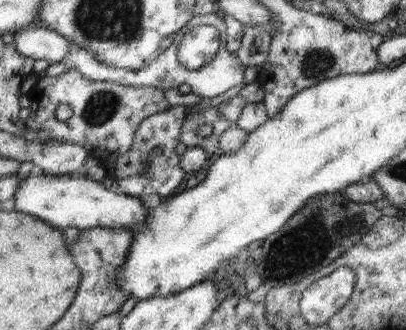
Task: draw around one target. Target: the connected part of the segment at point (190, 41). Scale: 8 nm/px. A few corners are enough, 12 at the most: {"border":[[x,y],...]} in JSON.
{"border":[[191,28],[178,46],[189,70],[215,58],[219,32]]}

